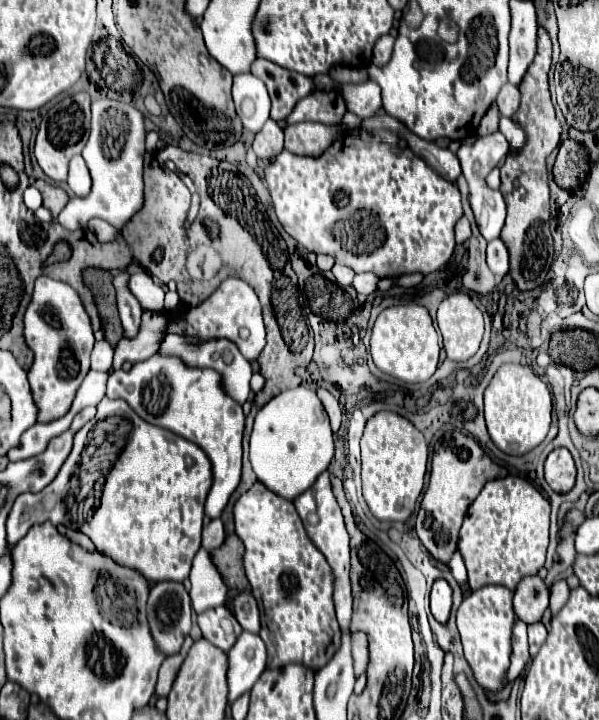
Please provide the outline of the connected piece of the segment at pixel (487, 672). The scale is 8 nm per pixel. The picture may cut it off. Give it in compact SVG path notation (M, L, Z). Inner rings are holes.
M486 585L470 593L456 611L456 625L464 645L464 657L472 667L472 673L480 687L490 693L502 691L504 673L510 665L510 637L512 625L516 621L512 609L512 591L500 585Z

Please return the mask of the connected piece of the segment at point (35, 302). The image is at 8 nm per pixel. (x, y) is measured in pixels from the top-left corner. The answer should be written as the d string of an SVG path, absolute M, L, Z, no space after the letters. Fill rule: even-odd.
M38 277L32 301L24 315L24 337L26 345L34 351L34 363L28 371L28 381L38 405L38 421L54 421L68 413L76 389L90 369L94 333L78 293L62 281Z

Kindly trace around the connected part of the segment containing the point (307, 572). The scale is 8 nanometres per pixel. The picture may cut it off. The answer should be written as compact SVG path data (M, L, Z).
M254 483L236 503L234 503L234 521L236 521L236 535L242 539L244 551L244 571L252 587L252 595L260 607L260 637L268 649L268 663L266 667L284 667L292 663L306 665L314 671L322 669L340 645L340 627L334 613L334 573L328 565L326 557L316 549L316 545L306 535L300 515L296 513L292 501L278 497L262 483Z

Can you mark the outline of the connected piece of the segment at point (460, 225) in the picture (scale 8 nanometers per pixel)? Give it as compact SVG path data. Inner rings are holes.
M462 217L456 223L456 243L464 243L468 237L470 237L470 223L466 217Z

